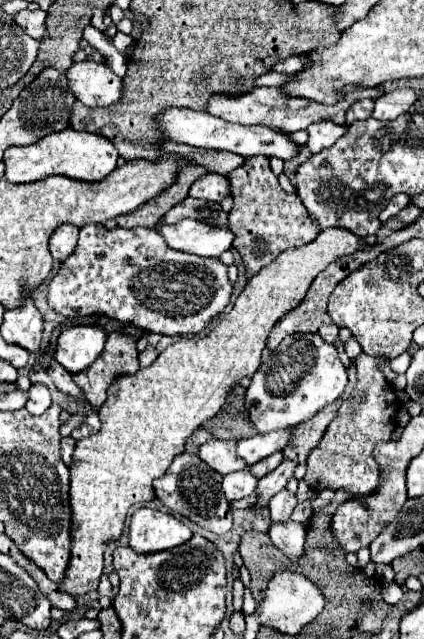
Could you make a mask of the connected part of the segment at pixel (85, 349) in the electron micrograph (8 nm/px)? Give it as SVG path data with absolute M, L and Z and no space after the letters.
M68 326L58 338L56 362L70 374L78 374L100 356L104 342L106 334L98 326Z

